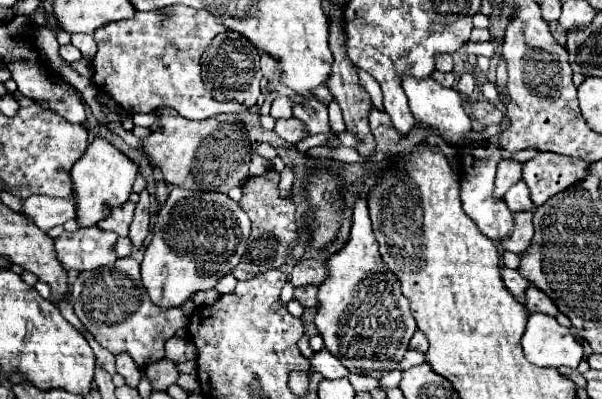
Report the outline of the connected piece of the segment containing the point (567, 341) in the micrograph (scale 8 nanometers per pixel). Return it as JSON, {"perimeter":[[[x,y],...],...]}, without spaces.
{"perimeter":[[[531,313],[521,337],[525,359],[537,367],[577,367],[583,359],[581,343],[571,331],[545,313]]]}

